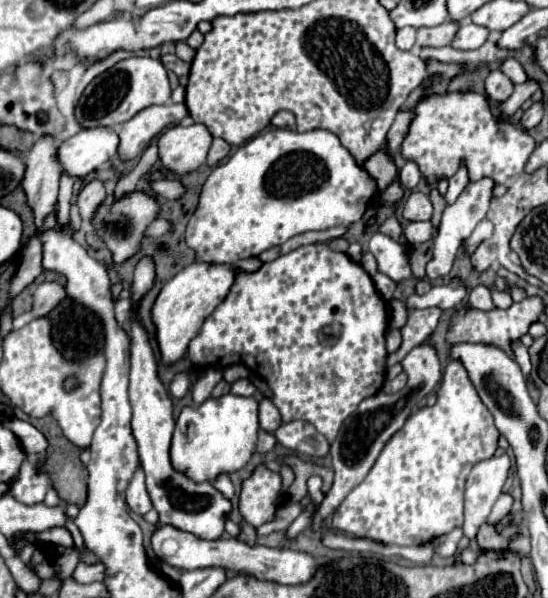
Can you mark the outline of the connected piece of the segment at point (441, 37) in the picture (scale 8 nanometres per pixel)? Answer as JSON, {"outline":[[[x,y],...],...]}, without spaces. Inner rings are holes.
{"outline":[[[448,19],[444,21],[442,25],[436,25],[436,27],[422,27],[418,29],[418,37],[416,37],[416,43],[420,47],[444,47],[444,45],[450,45],[456,31],[458,31],[458,23]]]}

